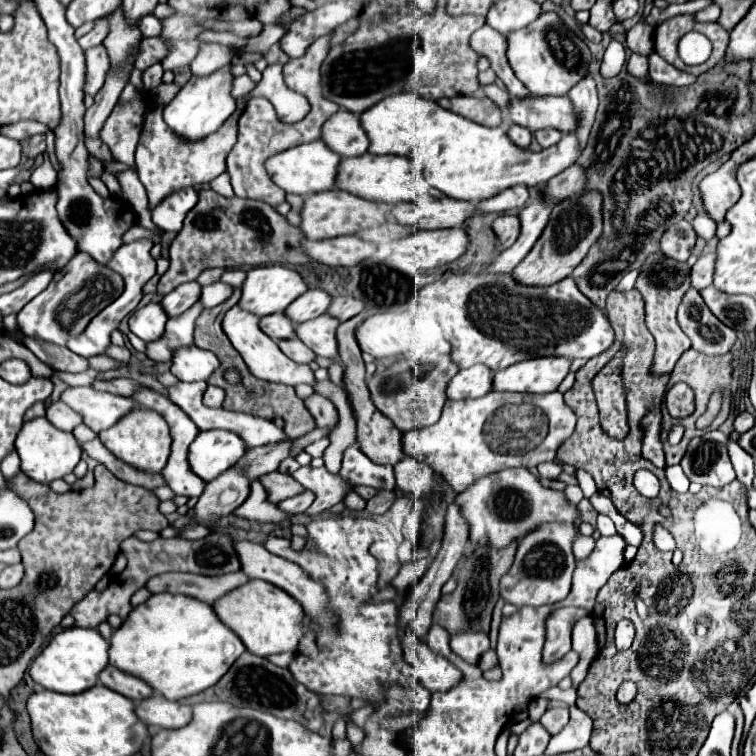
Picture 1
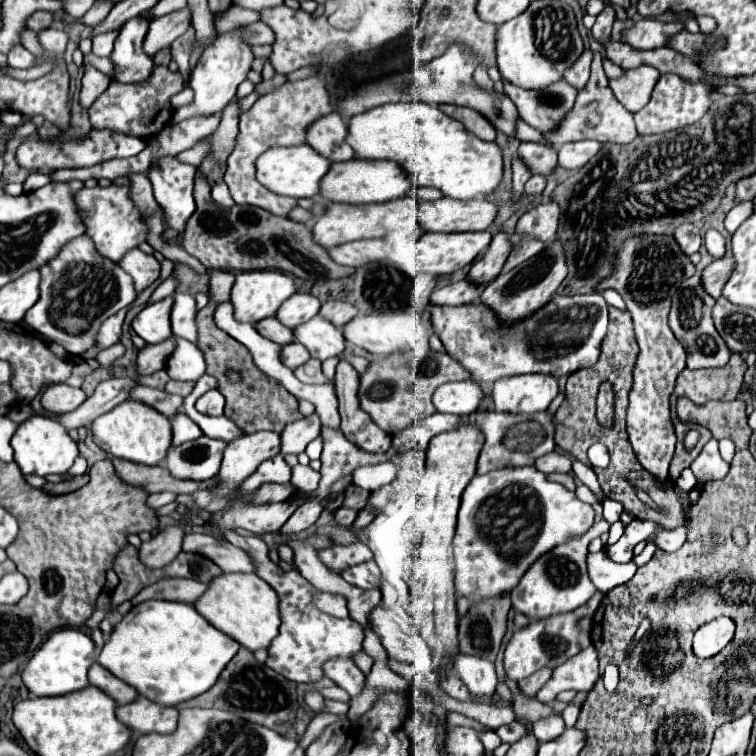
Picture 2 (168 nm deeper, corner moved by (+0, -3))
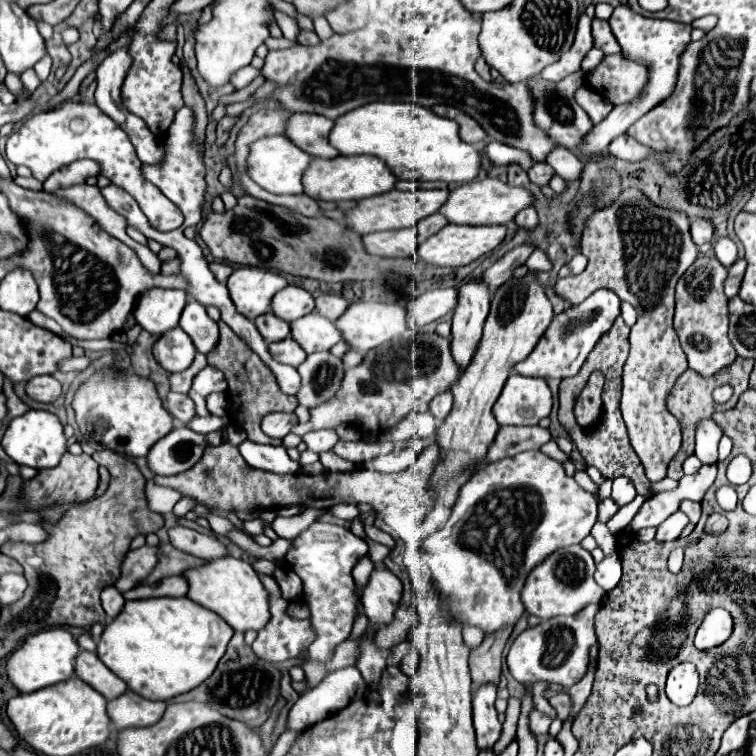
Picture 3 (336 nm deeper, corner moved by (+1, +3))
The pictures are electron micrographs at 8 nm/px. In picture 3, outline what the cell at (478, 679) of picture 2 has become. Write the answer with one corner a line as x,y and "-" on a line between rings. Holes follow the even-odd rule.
484,683
472,689
472,715
474,715
476,743
480,749
492,747
502,731
502,723
496,717
494,701
496,701
494,683

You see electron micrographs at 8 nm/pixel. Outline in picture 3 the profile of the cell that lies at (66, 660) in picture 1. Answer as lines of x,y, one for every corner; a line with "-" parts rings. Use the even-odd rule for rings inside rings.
62,627
44,629
40,633
34,633
24,641
24,647
16,649
6,661
8,679
14,683
14,687
20,693
34,693
42,687
50,687
56,683
62,683
70,677
74,677
74,659
80,653
80,645
76,637

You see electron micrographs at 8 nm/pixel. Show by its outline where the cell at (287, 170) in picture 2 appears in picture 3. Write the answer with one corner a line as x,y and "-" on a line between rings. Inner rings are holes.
272,135
258,139
256,143
250,145
250,155
248,155
248,175
266,191
276,193
276,195
286,195
286,193
304,193
302,187
302,175
312,163
312,155
296,147
286,135

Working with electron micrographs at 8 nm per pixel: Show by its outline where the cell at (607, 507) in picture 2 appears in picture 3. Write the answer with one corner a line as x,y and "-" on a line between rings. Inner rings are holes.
618,477
618,479
612,483
612,501
614,501
616,505
622,507
622,505
630,503
634,497
636,497
636,489
634,489
634,485
632,485
630,479

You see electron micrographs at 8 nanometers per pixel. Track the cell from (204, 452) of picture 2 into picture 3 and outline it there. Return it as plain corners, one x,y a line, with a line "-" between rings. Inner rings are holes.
176,427
152,445
148,453
148,467
156,475
178,475
192,469
206,449
206,435
194,433
188,427

